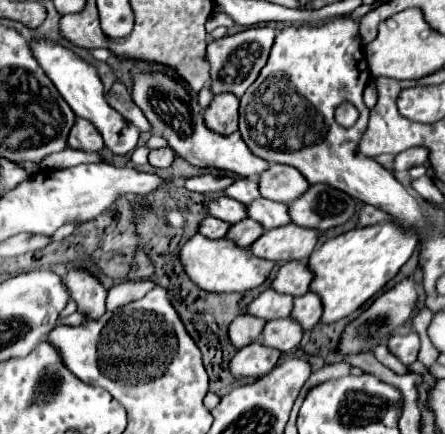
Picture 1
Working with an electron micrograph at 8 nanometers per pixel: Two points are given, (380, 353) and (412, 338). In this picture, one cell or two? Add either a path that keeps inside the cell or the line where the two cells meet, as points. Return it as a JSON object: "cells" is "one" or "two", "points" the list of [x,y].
{"cells":"two","points":[[386,342],[389,347],[389,350],[403,364],[409,365]]}

